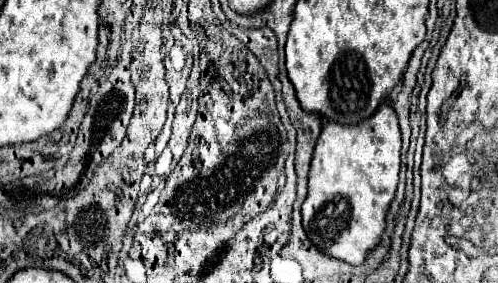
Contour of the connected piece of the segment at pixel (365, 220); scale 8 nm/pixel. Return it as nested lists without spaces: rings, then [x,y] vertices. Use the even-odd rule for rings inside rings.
[[[381,103],[373,117],[357,125],[337,125],[329,121],[313,151],[313,161],[309,169],[309,193],[303,201],[303,227],[311,241],[327,255],[341,259],[351,265],[361,265],[367,251],[371,251],[385,229],[387,207],[395,197],[399,181],[399,149],[401,131],[397,123],[397,113],[389,103]]]

